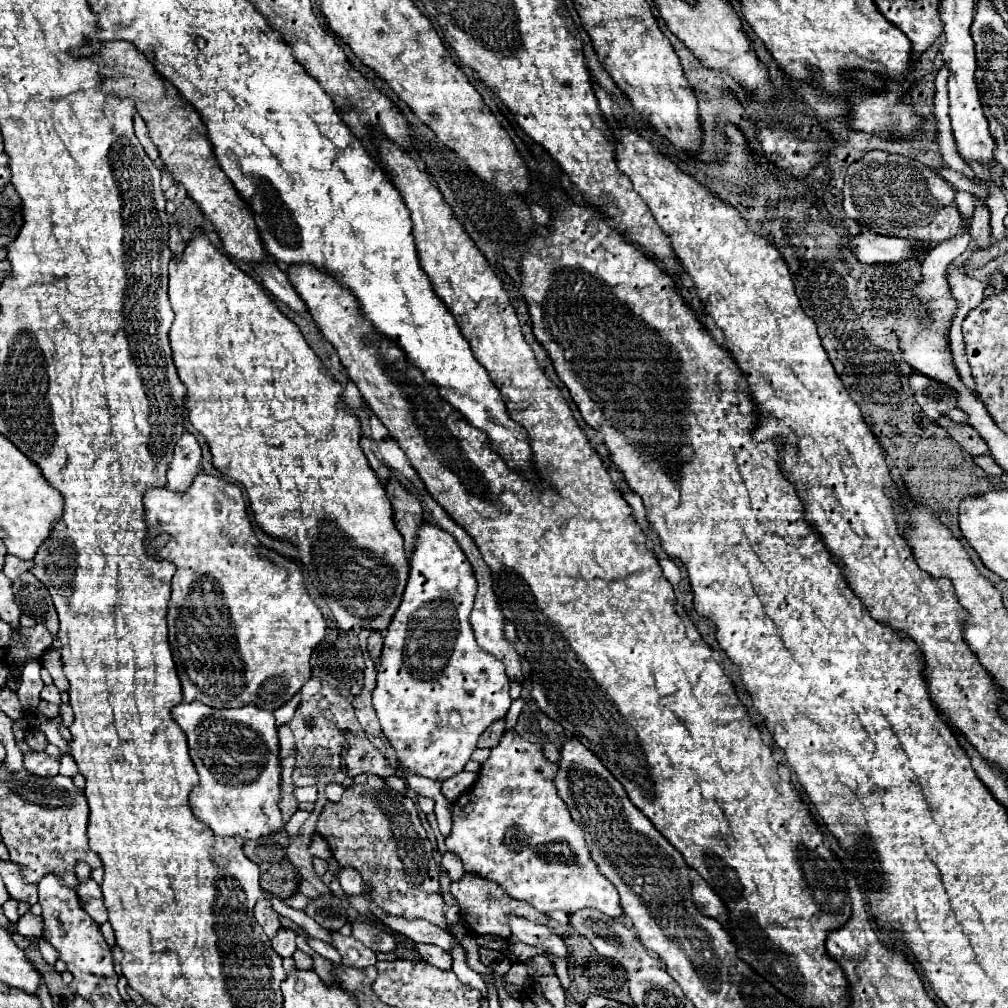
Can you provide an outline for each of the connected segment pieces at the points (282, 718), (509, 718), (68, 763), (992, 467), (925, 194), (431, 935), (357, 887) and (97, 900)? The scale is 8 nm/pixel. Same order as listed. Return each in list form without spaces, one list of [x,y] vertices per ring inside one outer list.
[[[296,693],[288,703],[284,703],[284,707],[278,707],[276,711],[274,711],[274,717],[276,717],[276,725],[282,725],[282,723],[288,723],[290,719],[292,719],[292,715],[294,715],[294,711],[296,711],[296,707],[298,707],[298,703],[300,703],[300,693]]]
[[[522,698],[512,701],[510,709],[506,715],[506,729],[508,729],[508,727],[515,727],[524,705],[525,702]]]
[[[64,755],[60,759],[60,773],[66,775],[66,777],[74,777],[78,773],[78,767],[76,767],[76,761],[70,757],[70,755]]]
[[[980,455],[980,457],[974,457],[974,463],[976,463],[978,467],[982,467],[988,475],[1004,475],[1004,473],[1000,471],[1000,467],[996,467],[996,461],[994,461],[990,455]]]
[[[874,149],[848,167],[842,205],[848,217],[878,235],[938,245],[964,231],[966,219],[956,207],[956,193],[952,183],[920,161]]]
[[[374,903],[370,905],[370,911],[382,919],[384,923],[388,923],[394,931],[398,933],[404,933],[408,935],[410,939],[418,941],[418,943],[432,943],[432,945],[438,945],[442,947],[444,951],[450,951],[456,944],[460,945],[460,942],[452,937],[452,933],[432,925],[432,923],[426,923],[424,919],[404,919],[404,917],[392,917],[392,915],[386,915],[380,907],[376,907]]]
[[[340,869],[338,881],[346,895],[364,895],[364,881],[354,869]]]
[[[90,877],[86,881],[80,881],[80,887],[76,887],[78,891],[78,897],[82,901],[82,907],[84,911],[98,923],[98,925],[104,925],[108,921],[108,913],[106,913],[106,907],[102,903],[102,891],[98,887],[98,883]]]

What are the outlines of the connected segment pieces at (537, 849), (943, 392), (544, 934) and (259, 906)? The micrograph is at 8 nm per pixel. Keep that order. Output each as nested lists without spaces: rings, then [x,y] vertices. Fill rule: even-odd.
[[[516,729],[504,731],[500,743],[490,749],[490,757],[482,765],[476,783],[452,803],[452,831],[446,837],[446,847],[460,857],[466,873],[498,883],[508,895],[530,903],[538,911],[550,913],[562,909],[572,913],[596,909],[608,917],[620,917],[622,907],[616,887],[596,869],[584,843],[584,833],[572,821],[566,803],[556,793],[556,771],[558,765],[544,759],[540,745],[532,745]]]
[[[912,373],[910,387],[930,421],[944,417],[950,409],[956,409],[956,395],[952,395],[952,389],[944,387],[944,383],[934,383],[934,379],[928,379],[926,375]]]
[[[512,917],[510,919],[510,929],[512,929],[512,939],[510,943],[528,943],[532,947],[538,947],[550,955],[556,955],[560,959],[568,957],[568,947],[564,943],[564,939],[560,935],[556,935],[550,927],[546,925],[536,925],[530,923],[528,919],[520,919],[520,917]]]
[[[260,899],[258,903],[256,903],[256,907],[254,907],[254,917],[256,917],[256,921],[262,925],[262,929],[264,929],[264,933],[272,939],[274,935],[276,935],[276,931],[280,931],[280,921],[278,921],[278,913],[272,909],[272,905],[270,905],[270,901],[266,901],[266,899]]]

